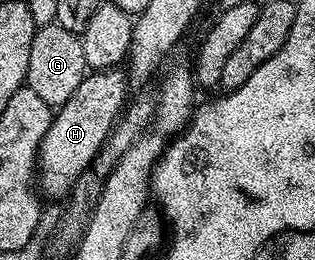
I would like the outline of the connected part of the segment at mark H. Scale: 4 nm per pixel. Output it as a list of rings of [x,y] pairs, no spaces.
[[[122,67],[88,71],[87,77],[73,90],[69,102],[58,105],[51,125],[39,147],[39,188],[44,197],[59,200],[68,195],[79,177],[94,165],[95,156],[115,127],[129,95],[129,77]]]

